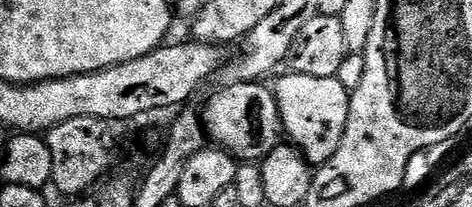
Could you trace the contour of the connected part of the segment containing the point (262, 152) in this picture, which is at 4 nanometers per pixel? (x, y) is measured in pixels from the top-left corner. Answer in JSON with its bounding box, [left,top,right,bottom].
[202,82,282,164]

